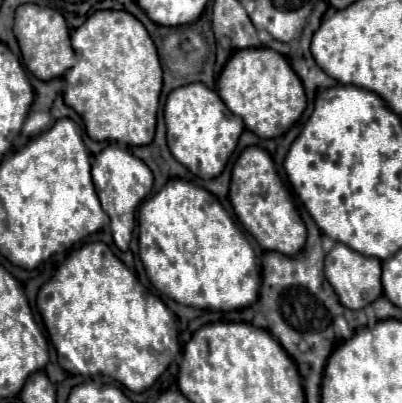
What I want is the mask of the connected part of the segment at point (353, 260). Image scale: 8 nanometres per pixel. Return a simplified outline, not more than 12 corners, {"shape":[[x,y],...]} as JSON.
{"shape":[[336,244],[324,274],[342,306],[382,296],[380,260]]}

